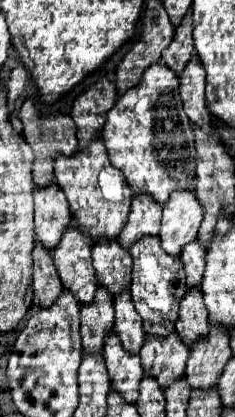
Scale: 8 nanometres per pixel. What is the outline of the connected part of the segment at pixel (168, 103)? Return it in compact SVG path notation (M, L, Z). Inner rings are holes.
M152 65L142 83L126 91L108 113L102 131L112 167L120 169L134 195L150 195L164 205L172 191L194 189L196 151L192 123L184 113L176 73L166 65Z

